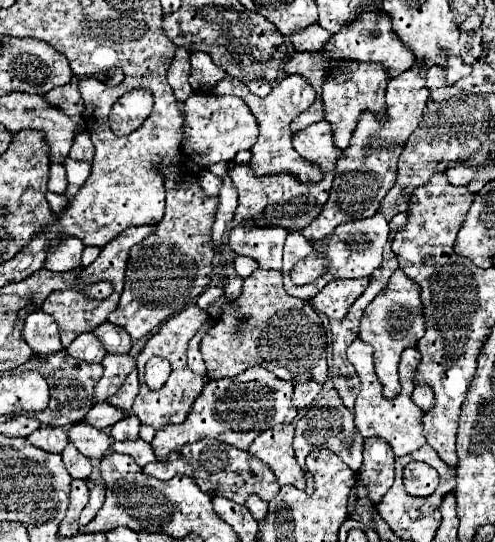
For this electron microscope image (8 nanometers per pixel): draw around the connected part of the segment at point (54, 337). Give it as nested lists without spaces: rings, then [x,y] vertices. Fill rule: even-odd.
[[[41,309],[27,315],[21,335],[27,341],[27,345],[33,349],[33,353],[49,355],[49,353],[57,353],[63,349],[57,321]]]

